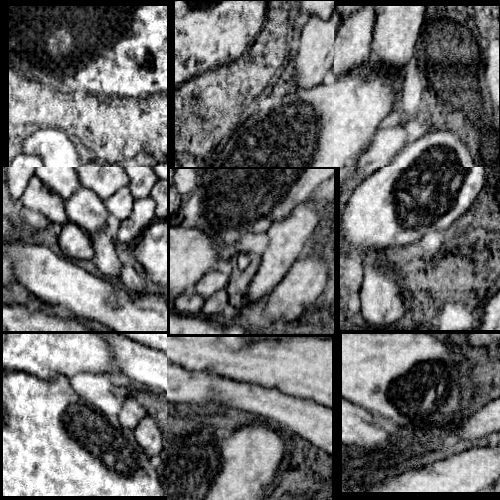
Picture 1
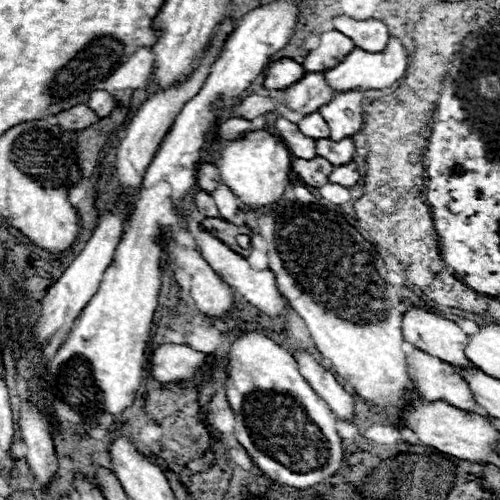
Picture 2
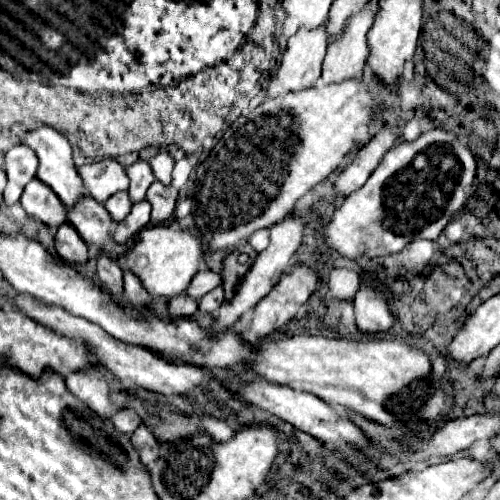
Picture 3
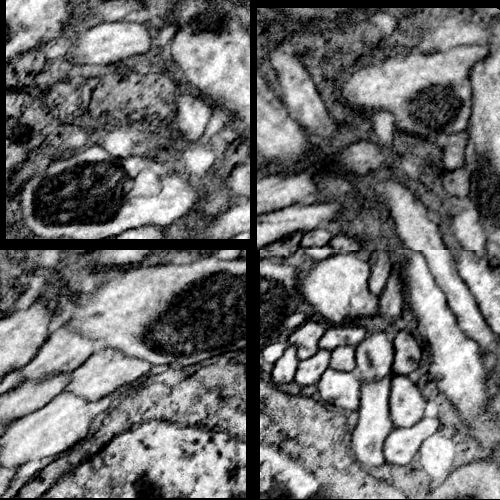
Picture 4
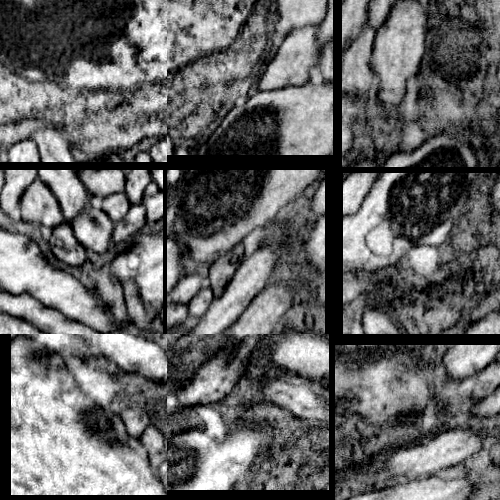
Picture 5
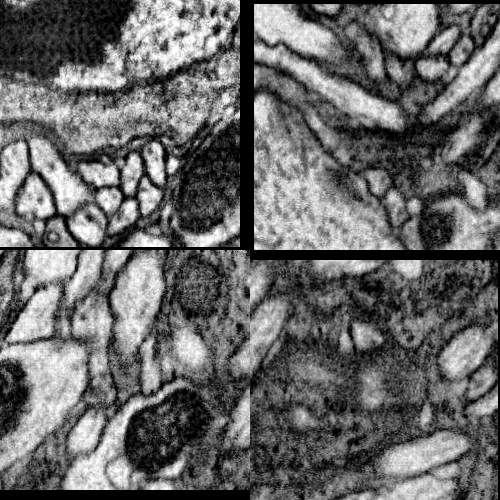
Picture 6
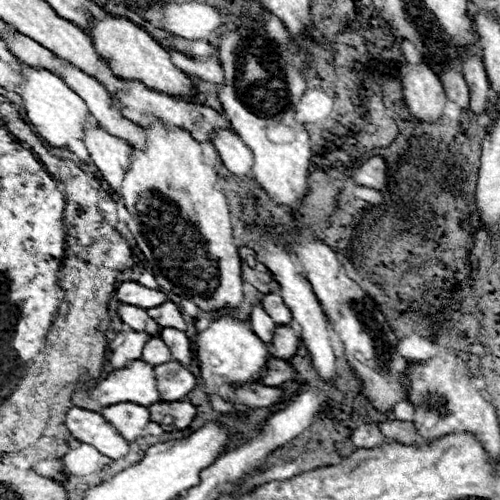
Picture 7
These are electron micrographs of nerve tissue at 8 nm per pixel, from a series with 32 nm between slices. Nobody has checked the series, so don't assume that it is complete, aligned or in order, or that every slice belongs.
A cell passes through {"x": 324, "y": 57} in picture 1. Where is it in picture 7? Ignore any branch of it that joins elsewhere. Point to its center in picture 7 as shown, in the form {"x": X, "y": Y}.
{"x": 112, "y": 155}

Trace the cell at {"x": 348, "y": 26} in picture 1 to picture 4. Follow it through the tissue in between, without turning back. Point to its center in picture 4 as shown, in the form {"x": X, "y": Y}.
{"x": 65, "y": 349}

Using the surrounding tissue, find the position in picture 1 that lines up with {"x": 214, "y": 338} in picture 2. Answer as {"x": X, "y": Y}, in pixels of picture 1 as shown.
{"x": 348, "y": 268}

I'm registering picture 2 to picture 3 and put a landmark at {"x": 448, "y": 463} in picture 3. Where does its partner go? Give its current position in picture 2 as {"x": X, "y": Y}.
{"x": 9, "y": 413}

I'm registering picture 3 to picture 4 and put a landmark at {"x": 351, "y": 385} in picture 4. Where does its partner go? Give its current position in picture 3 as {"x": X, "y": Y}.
{"x": 98, "y": 187}

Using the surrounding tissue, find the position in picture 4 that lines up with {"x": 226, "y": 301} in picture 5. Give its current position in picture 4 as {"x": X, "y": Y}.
{"x": 295, "y": 226}

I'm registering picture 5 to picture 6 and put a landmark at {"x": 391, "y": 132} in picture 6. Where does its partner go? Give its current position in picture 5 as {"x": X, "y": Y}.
{"x": 149, "y": 374}

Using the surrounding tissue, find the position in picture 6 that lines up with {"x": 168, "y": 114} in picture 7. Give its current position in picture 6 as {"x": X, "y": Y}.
{"x": 93, "y": 361}

